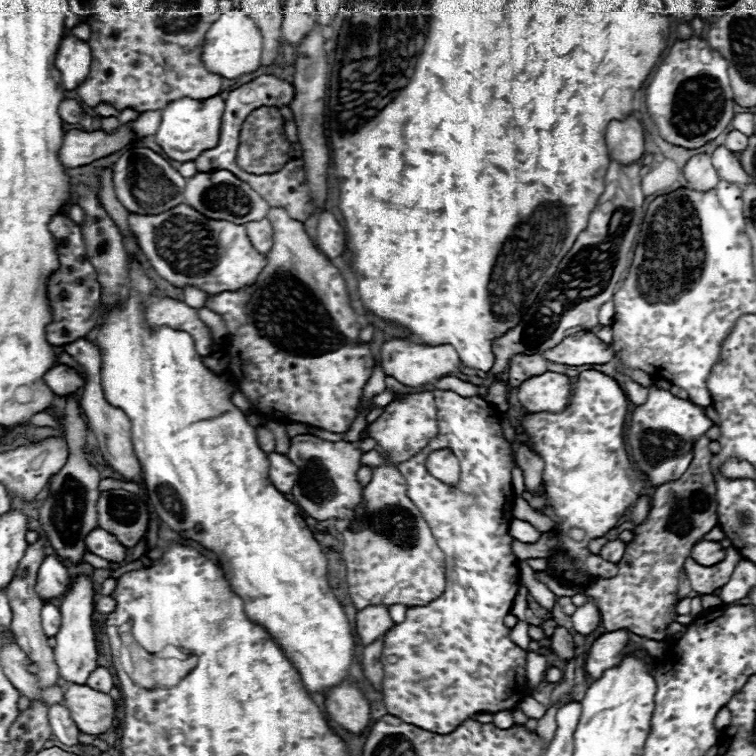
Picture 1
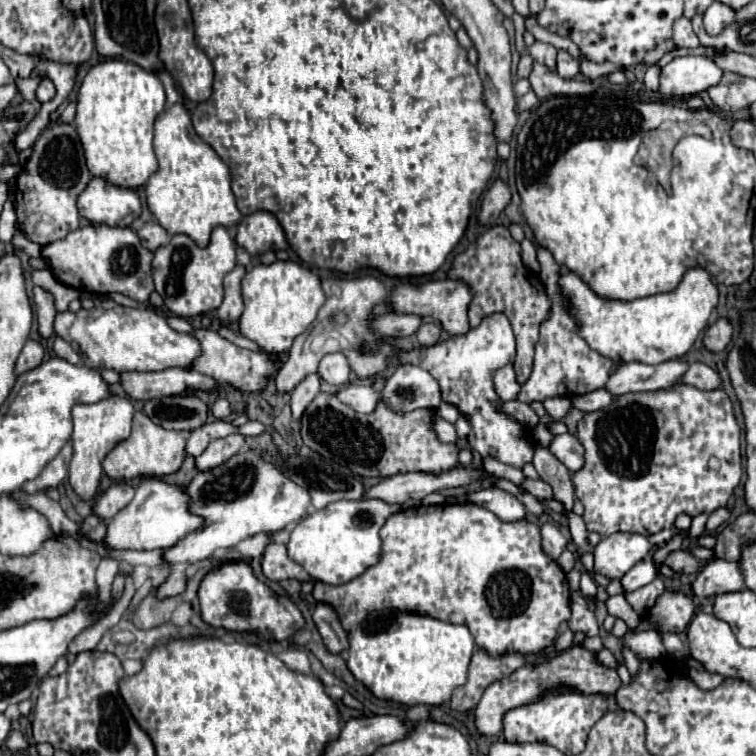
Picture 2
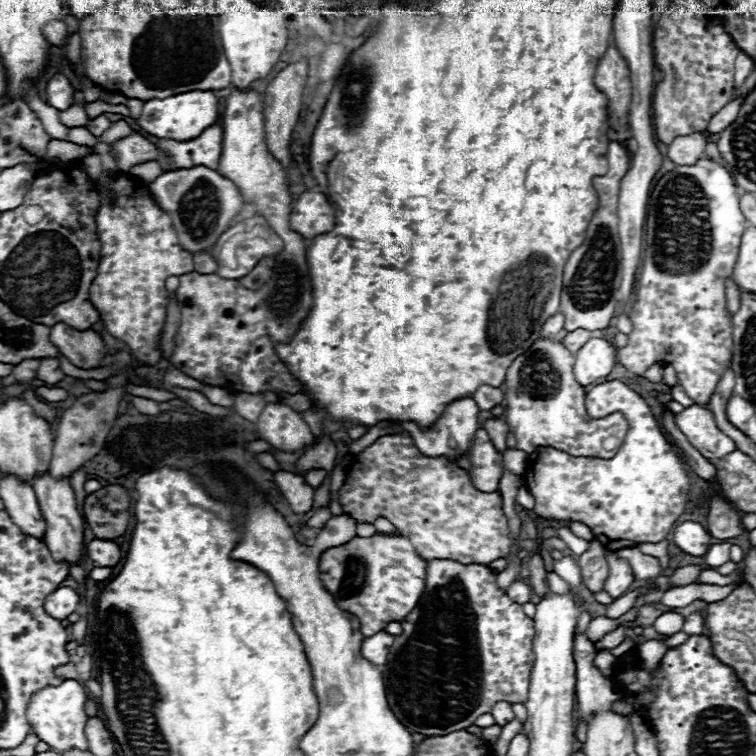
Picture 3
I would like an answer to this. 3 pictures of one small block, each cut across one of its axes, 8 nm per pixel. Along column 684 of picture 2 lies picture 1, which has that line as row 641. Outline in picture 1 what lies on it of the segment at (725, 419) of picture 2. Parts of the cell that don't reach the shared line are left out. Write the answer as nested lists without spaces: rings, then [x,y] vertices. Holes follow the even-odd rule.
[[[434,390],[434,400],[438,410],[438,436],[434,436],[434,440],[430,440],[418,456],[404,460],[398,470],[408,482],[410,500],[418,504],[422,518],[430,524],[438,548],[442,548],[446,556],[448,580],[442,596],[432,600],[428,606],[408,608],[404,622],[394,624],[390,632],[386,632],[382,650],[382,702],[388,714],[398,716],[408,724],[436,734],[448,734],[476,712],[496,714],[518,706],[528,694],[528,680],[526,652],[510,640],[510,628],[504,626],[504,616],[512,610],[520,582],[520,568],[510,550],[512,536],[508,534],[516,498],[510,474],[516,466],[512,444],[504,438],[498,410],[482,396],[464,398],[452,390]],[[440,448],[452,450],[460,462],[460,478],[456,486],[442,484],[424,466],[426,456]]]

